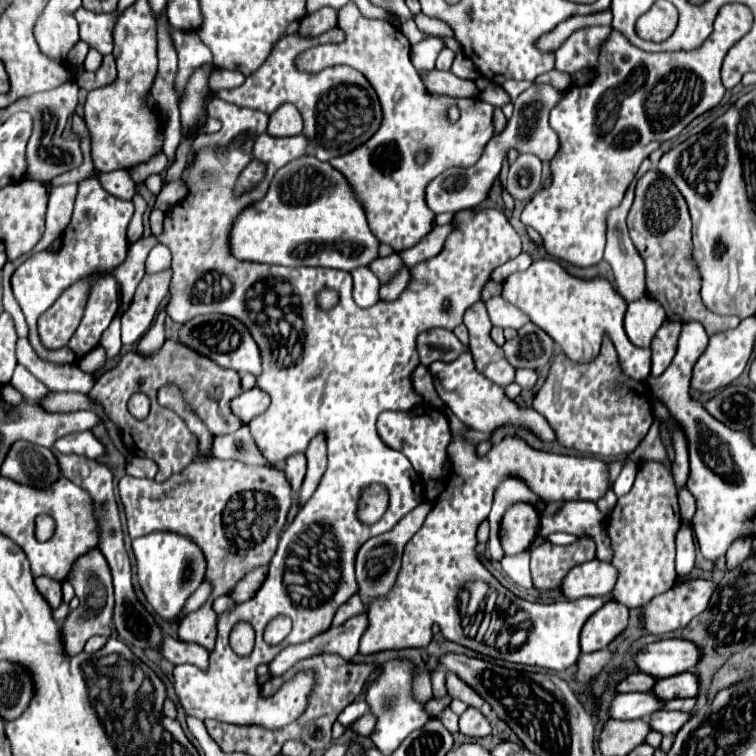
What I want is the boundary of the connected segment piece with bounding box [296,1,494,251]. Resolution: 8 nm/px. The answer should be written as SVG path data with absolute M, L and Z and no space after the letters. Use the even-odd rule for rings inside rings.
M348 1L338 11L338 27L346 31L346 39L342 43L326 43L306 49L298 55L296 67L304 73L318 73L332 65L350 65L364 73L364 77L374 85L378 99L382 99L382 111L386 117L382 129L378 129L366 145L354 149L354 153L334 157L330 165L346 177L376 239L380 243L388 243L394 251L402 251L416 245L432 229L434 213L424 201L428 183L450 167L472 167L482 157L484 147L494 133L494 107L478 97L452 99L428 93L410 61L410 43L402 31L388 21L366 19L354 1ZM454 103L460 107L462 115L460 121L452 125L446 121L446 109ZM422 151L436 157L418 165L416 155Z

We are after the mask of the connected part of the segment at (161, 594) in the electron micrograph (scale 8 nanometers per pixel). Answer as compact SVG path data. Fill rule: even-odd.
M150 533L146 537L138 537L132 541L134 557L136 557L136 577L146 601L154 607L154 611L168 619L176 621L186 599L198 589L204 577L204 557L198 545L190 539L176 533Z

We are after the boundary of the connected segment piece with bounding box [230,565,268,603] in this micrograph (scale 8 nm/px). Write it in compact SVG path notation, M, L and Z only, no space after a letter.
M260 565L260 567L256 567L256 569L252 569L252 573L248 571L246 577L242 577L242 579L236 583L238 587L232 589L230 597L232 597L236 603L242 603L242 601L250 599L250 597L260 589L262 581L266 579L266 573L268 573L268 565Z

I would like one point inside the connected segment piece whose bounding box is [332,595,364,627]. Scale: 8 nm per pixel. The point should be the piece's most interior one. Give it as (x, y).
(353, 606)

